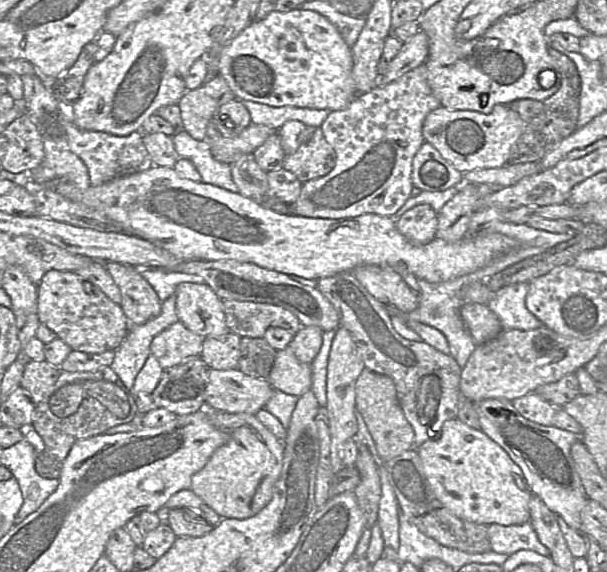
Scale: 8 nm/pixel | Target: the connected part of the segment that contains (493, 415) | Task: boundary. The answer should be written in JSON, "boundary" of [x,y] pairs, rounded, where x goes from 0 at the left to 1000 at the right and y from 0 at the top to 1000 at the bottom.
{"boundary":[[[829,696],[781,705],[791,750],[820,774],[858,818],[880,865],[947,928],[956,930],[957,893],[969,876],[954,829],[941,801],[941,780],[957,762],[914,745],[896,745],[862,729],[843,705]]]}

